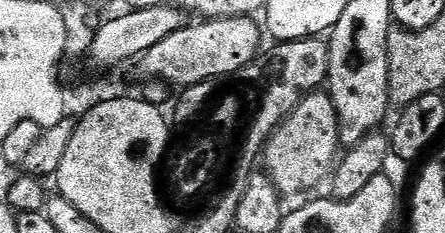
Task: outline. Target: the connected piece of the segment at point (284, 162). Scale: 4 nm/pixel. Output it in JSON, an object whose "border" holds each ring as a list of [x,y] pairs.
{"border":[[[322,90],[304,97],[270,133],[264,145],[264,160],[265,156],[265,175],[283,194],[310,192],[322,179],[323,183],[333,173],[340,156],[338,115],[332,98]]]}

